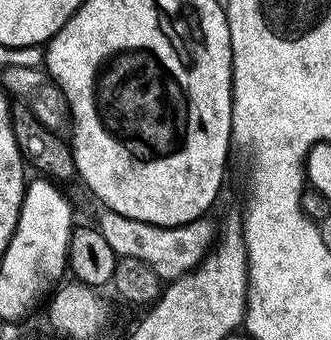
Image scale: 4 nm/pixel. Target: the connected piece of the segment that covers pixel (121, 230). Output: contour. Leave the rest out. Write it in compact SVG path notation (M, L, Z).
M106 210L102 214L99 230L118 258L144 260L165 283L173 282L198 267L217 237L214 225L205 217L195 223L187 223L184 227L172 228L149 226L121 217L114 211Z

